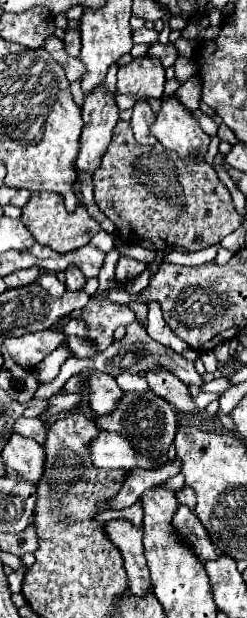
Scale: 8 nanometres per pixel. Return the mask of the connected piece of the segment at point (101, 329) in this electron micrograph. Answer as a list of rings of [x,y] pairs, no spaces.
[[[90,299],[90,303],[82,309],[82,321],[88,327],[86,339],[90,339],[98,351],[104,351],[114,341],[114,329],[136,321],[136,315],[128,305]]]

